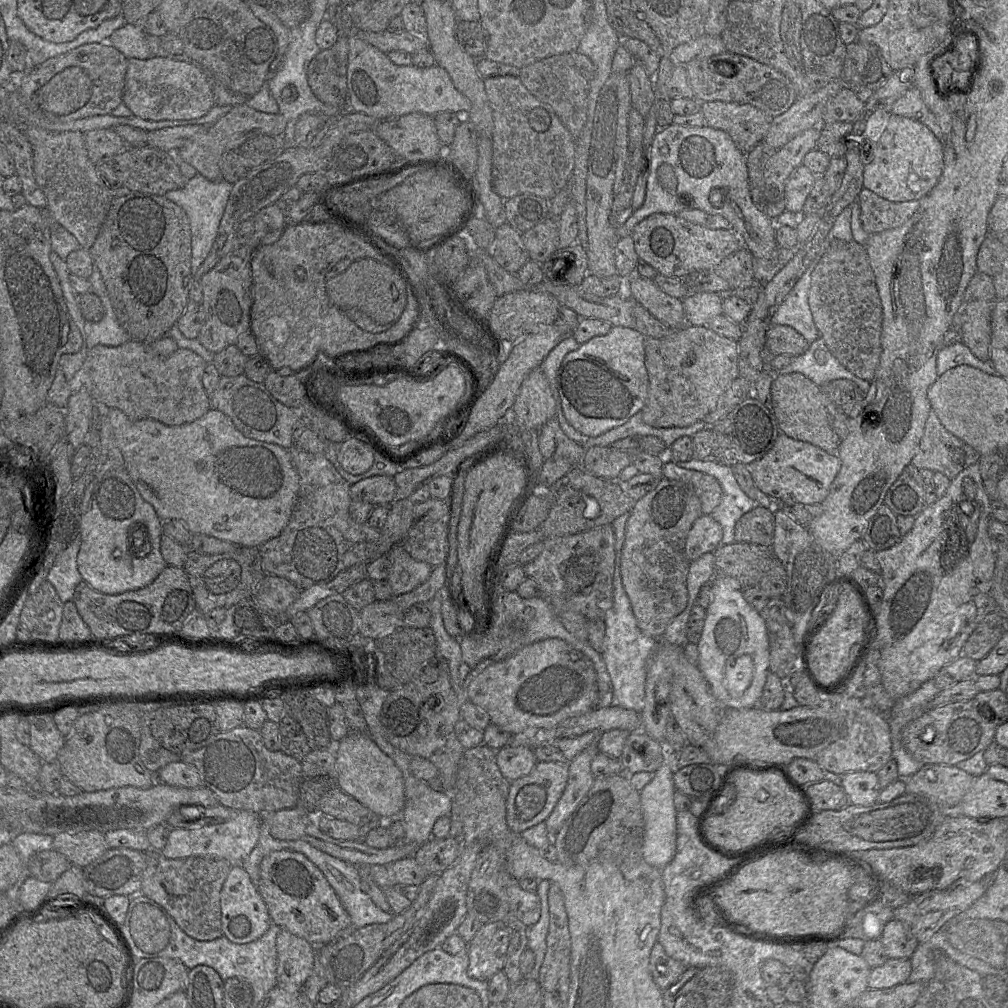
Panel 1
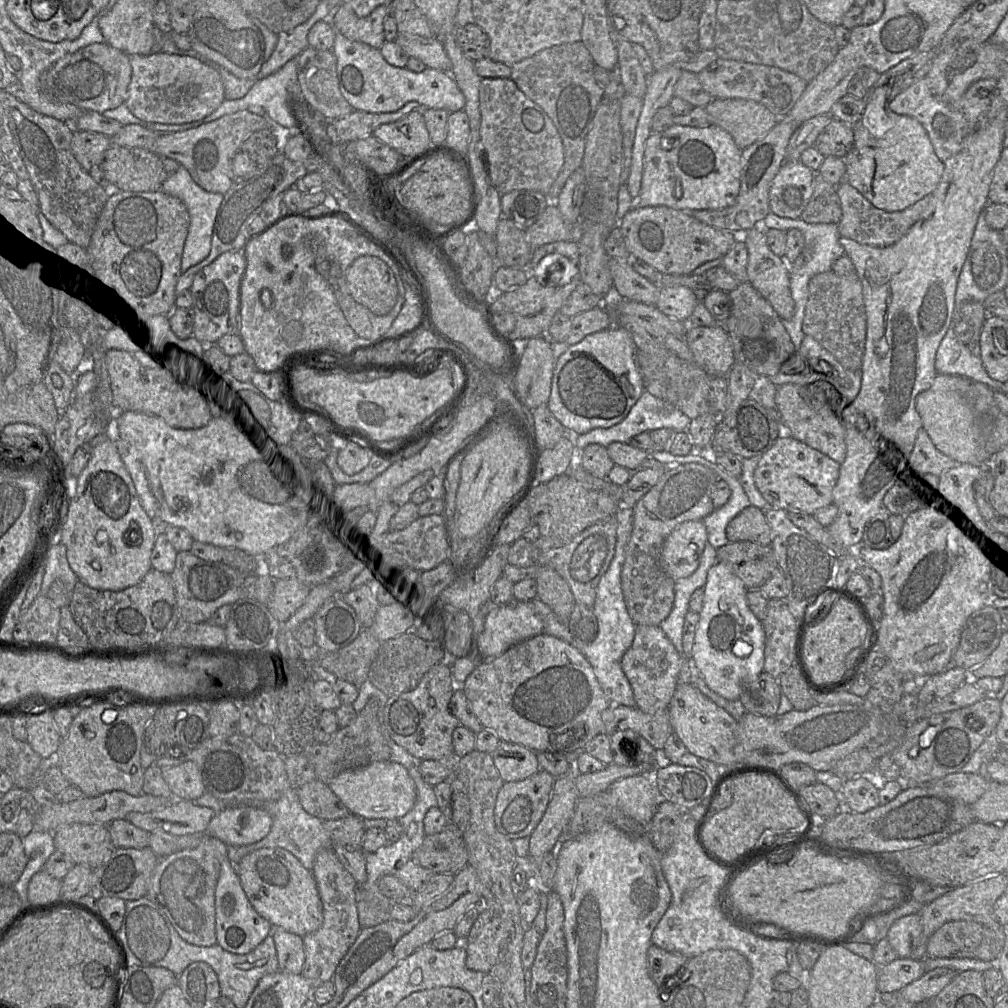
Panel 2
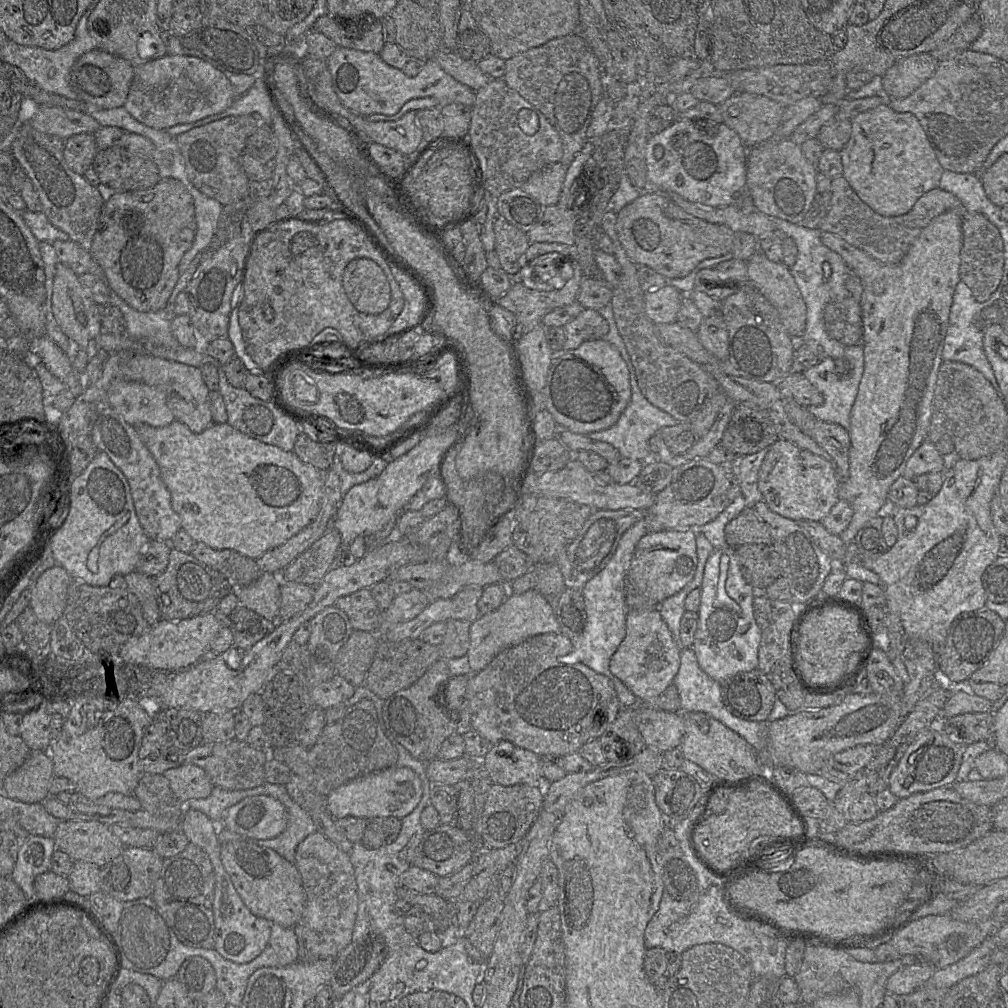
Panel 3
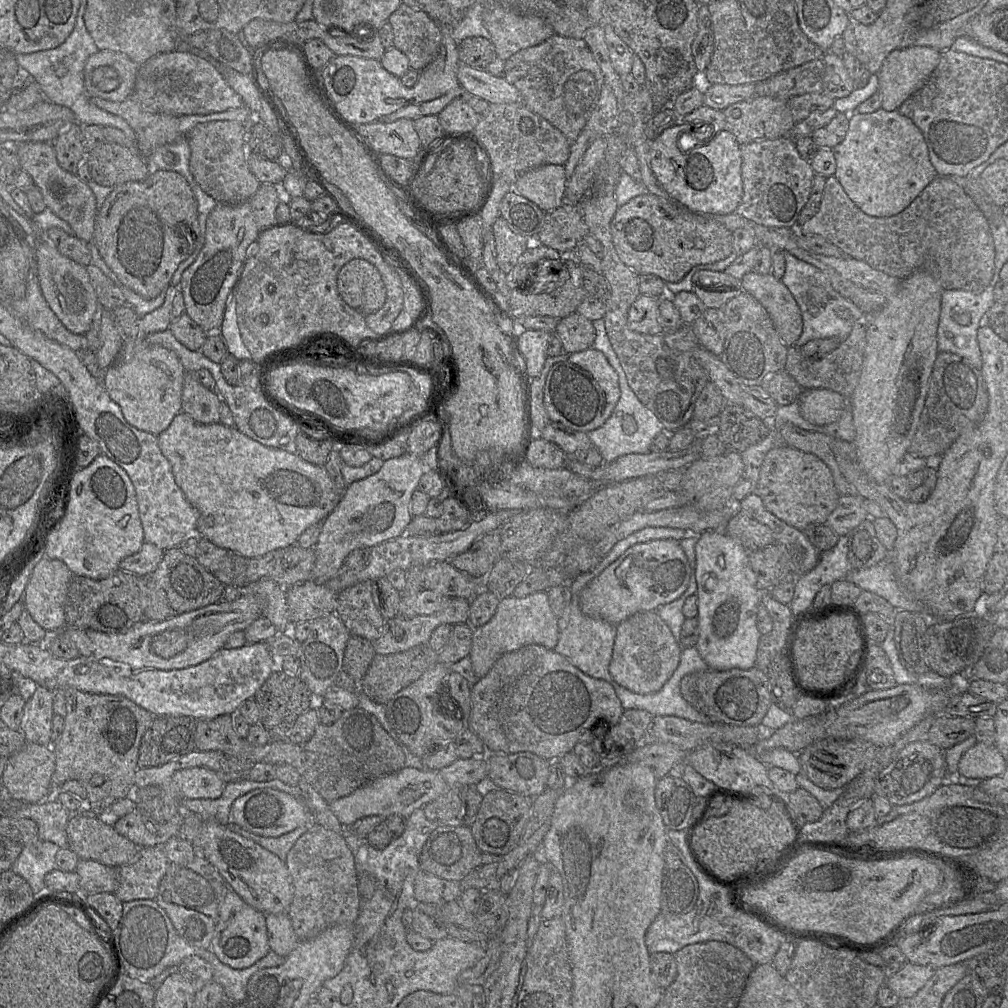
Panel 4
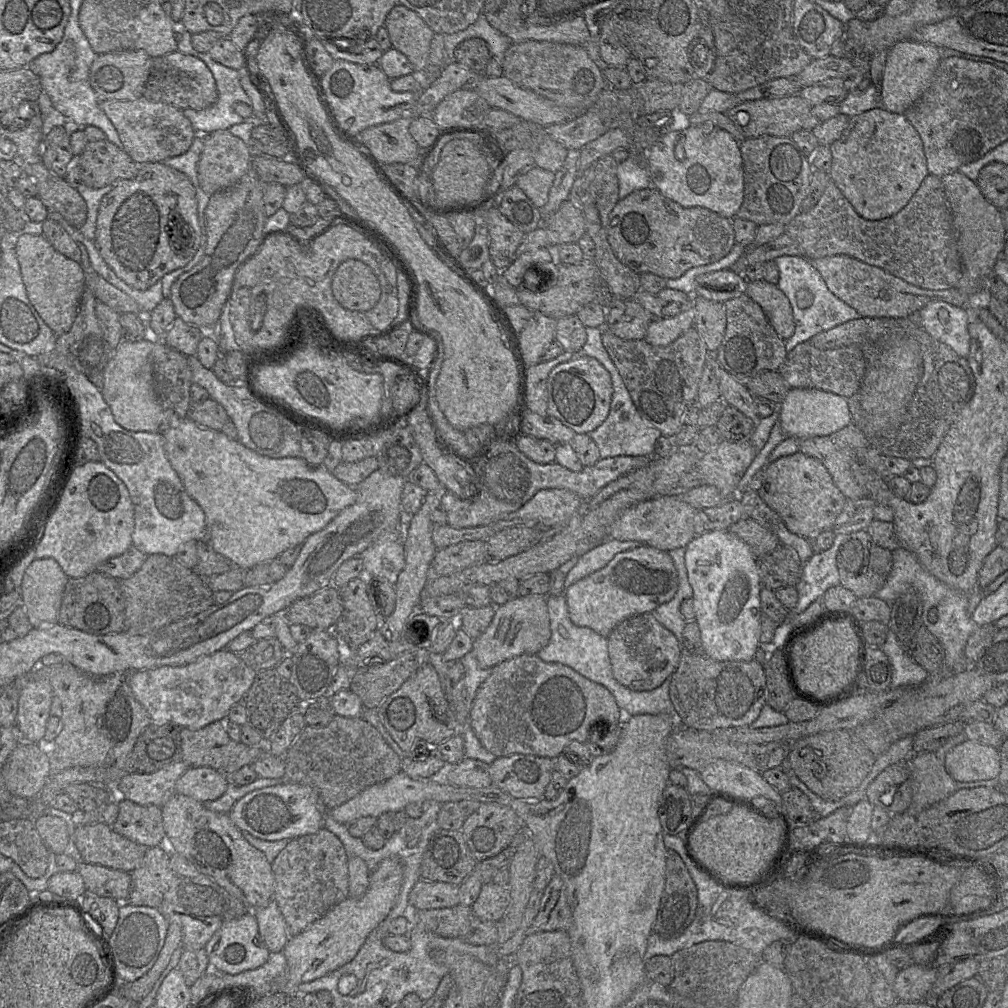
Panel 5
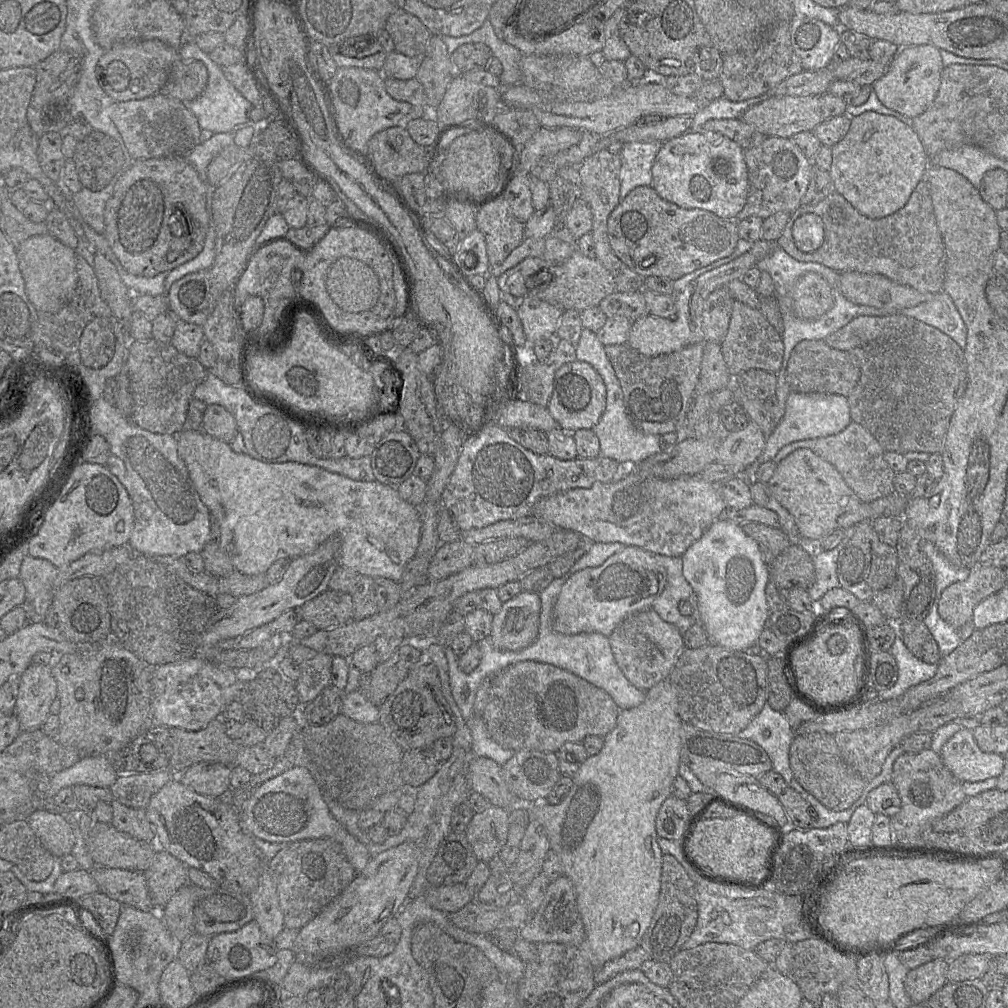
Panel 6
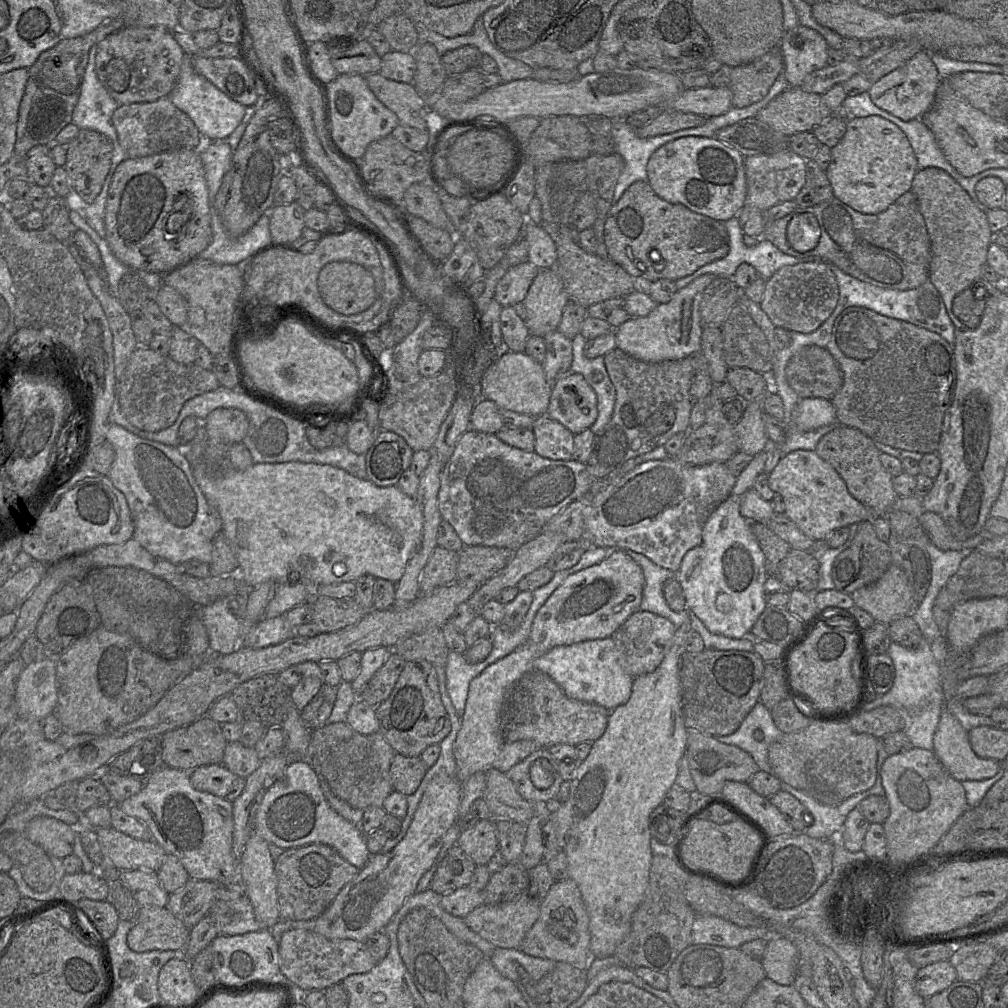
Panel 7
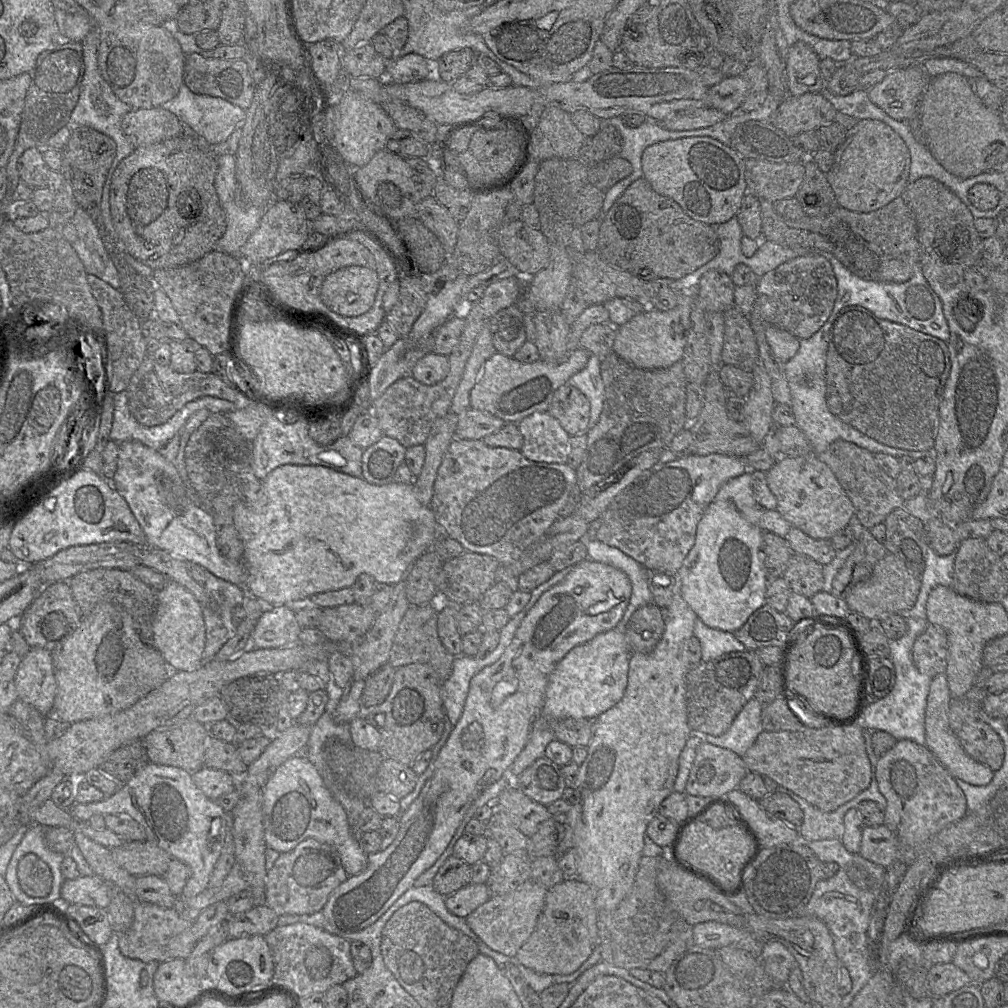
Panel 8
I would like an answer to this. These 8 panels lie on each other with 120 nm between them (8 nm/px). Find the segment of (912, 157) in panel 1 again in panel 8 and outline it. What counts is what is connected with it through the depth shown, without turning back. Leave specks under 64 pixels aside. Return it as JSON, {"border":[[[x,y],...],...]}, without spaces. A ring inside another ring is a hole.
{"border":[[[858,120],[834,152],[834,163],[826,173],[838,206],[854,212],[877,210],[902,195],[908,185],[909,149],[889,125],[880,120]]]}

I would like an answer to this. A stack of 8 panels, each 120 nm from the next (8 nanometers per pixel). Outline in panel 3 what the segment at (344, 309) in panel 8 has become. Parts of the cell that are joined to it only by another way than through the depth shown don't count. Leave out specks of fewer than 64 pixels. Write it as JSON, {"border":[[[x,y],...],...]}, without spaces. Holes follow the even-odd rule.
{"border":[[[356,258],[343,273],[343,289],[354,306],[364,314],[379,314],[390,303],[391,289],[381,267],[368,258]]]}

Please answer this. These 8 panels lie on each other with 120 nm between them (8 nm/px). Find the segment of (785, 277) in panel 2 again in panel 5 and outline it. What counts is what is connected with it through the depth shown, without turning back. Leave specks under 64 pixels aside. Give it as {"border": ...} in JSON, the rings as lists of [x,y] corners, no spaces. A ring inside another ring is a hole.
{"border":[[[764,279],[747,281],[746,294],[763,309],[780,338],[786,341],[793,335],[795,322],[791,304],[777,285]]]}

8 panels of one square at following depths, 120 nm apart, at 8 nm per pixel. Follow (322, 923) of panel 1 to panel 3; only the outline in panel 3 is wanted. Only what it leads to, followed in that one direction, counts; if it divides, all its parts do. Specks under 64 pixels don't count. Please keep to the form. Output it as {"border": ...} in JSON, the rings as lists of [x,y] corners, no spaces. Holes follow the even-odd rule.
{"border":[[[246,841],[223,843],[220,857],[236,891],[254,915],[294,928],[305,908],[306,894],[301,875],[293,863],[270,848]]]}

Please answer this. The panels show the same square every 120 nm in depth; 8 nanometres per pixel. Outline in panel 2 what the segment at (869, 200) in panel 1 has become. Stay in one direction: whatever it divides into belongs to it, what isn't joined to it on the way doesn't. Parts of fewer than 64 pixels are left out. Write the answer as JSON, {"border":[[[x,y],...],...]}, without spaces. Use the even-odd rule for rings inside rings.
{"border":[[[842,181],[836,186],[836,193],[842,209],[842,216],[837,224],[839,234],[860,244],[874,247],[887,247],[899,241],[920,219],[932,198],[931,193],[904,210],[887,212],[875,207],[847,181]]]}

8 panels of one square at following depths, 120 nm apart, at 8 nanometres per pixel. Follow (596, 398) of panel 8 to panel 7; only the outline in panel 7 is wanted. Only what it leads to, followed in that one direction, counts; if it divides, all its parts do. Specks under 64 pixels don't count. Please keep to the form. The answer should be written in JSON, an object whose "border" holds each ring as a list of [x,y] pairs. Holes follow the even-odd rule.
{"border":[[[580,333],[571,340],[573,360],[570,372],[581,374],[596,393],[598,414],[596,421],[589,428],[595,435],[610,421],[616,393],[608,376],[604,357],[598,356],[593,359],[585,357],[583,351],[586,342],[587,340]]]}

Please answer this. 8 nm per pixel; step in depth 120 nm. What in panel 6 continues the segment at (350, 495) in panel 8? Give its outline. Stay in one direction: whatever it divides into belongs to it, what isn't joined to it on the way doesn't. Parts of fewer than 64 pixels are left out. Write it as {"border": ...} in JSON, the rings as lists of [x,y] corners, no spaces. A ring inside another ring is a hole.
{"border":[[[183,429],[176,436],[177,451],[185,463],[189,477],[204,505],[217,520],[220,528],[220,549],[230,559],[236,571],[245,575],[265,574],[270,566],[280,558],[296,558],[314,551],[323,541],[332,535],[340,535],[342,545],[339,556],[339,567],[355,570],[361,576],[371,578],[387,578],[399,583],[402,579],[406,564],[415,556],[421,535],[421,520],[419,508],[402,500],[394,487],[383,485],[377,481],[363,482],[347,478],[343,475],[326,471],[318,466],[300,464],[297,462],[265,463],[256,460],[246,453],[234,452],[229,443],[218,440],[202,429]]]}

